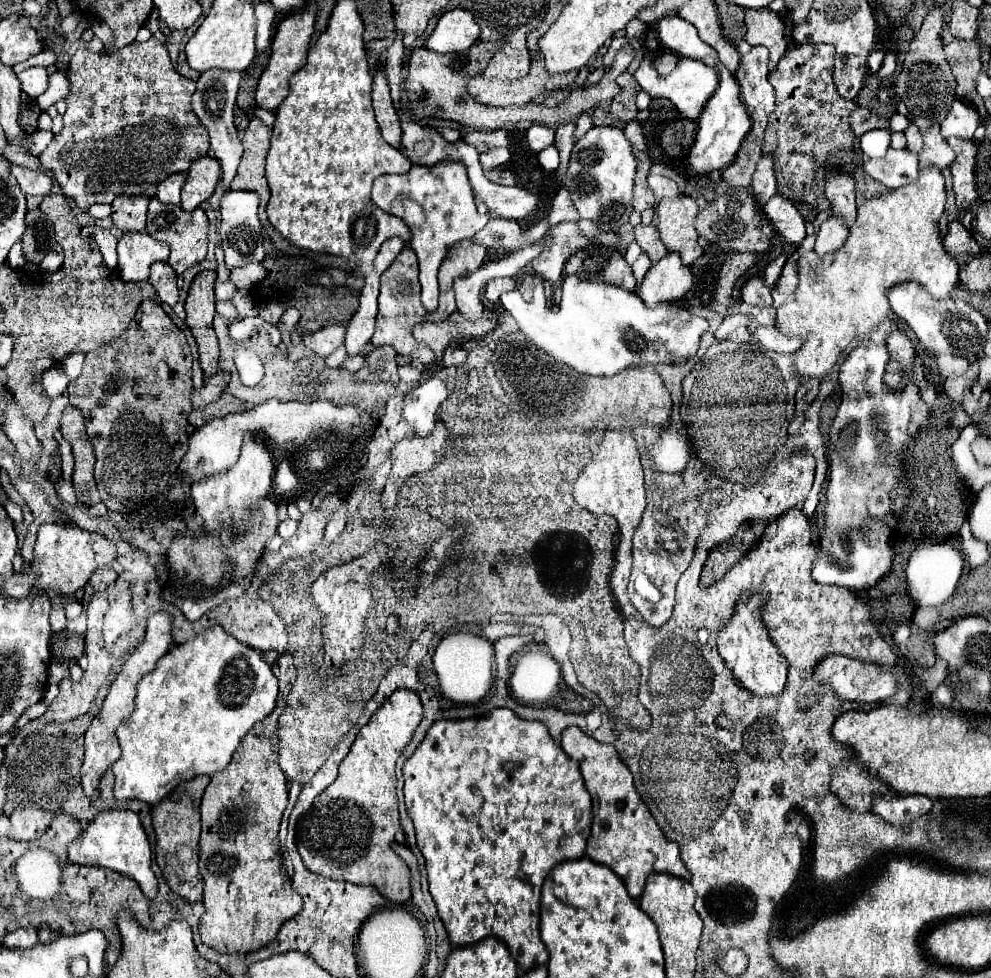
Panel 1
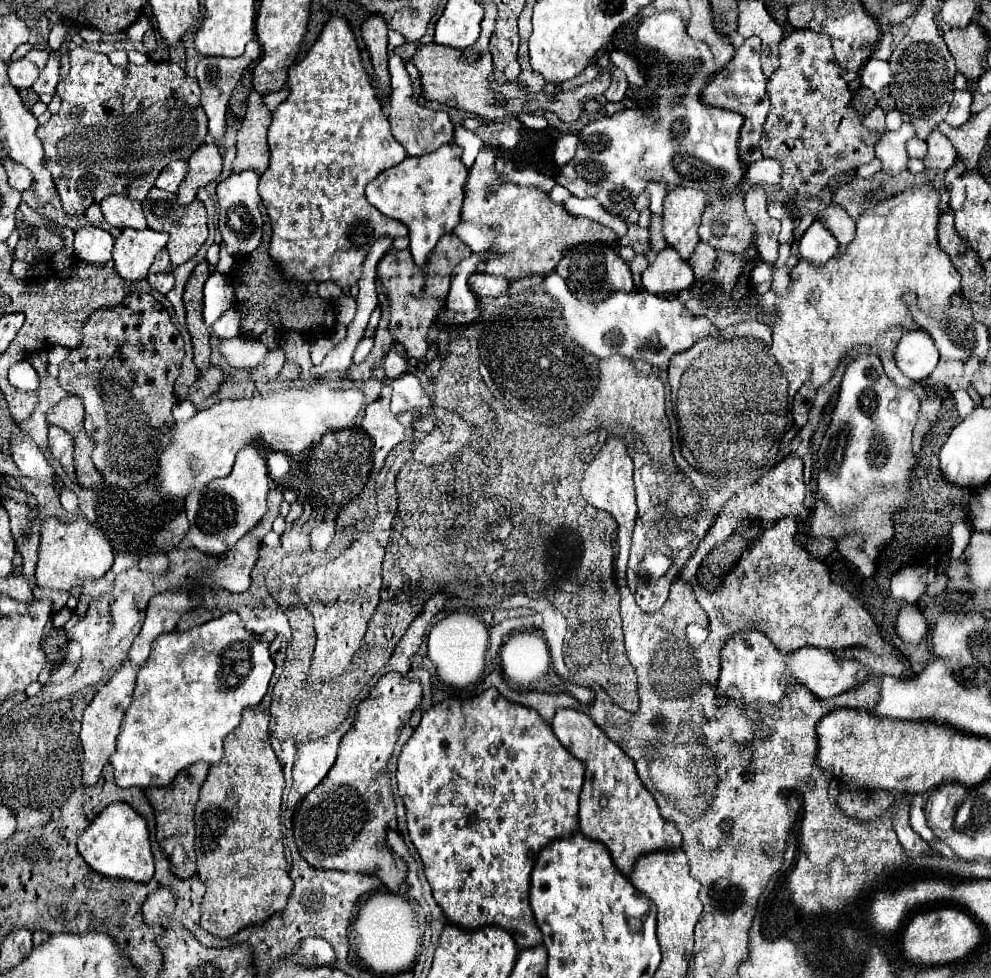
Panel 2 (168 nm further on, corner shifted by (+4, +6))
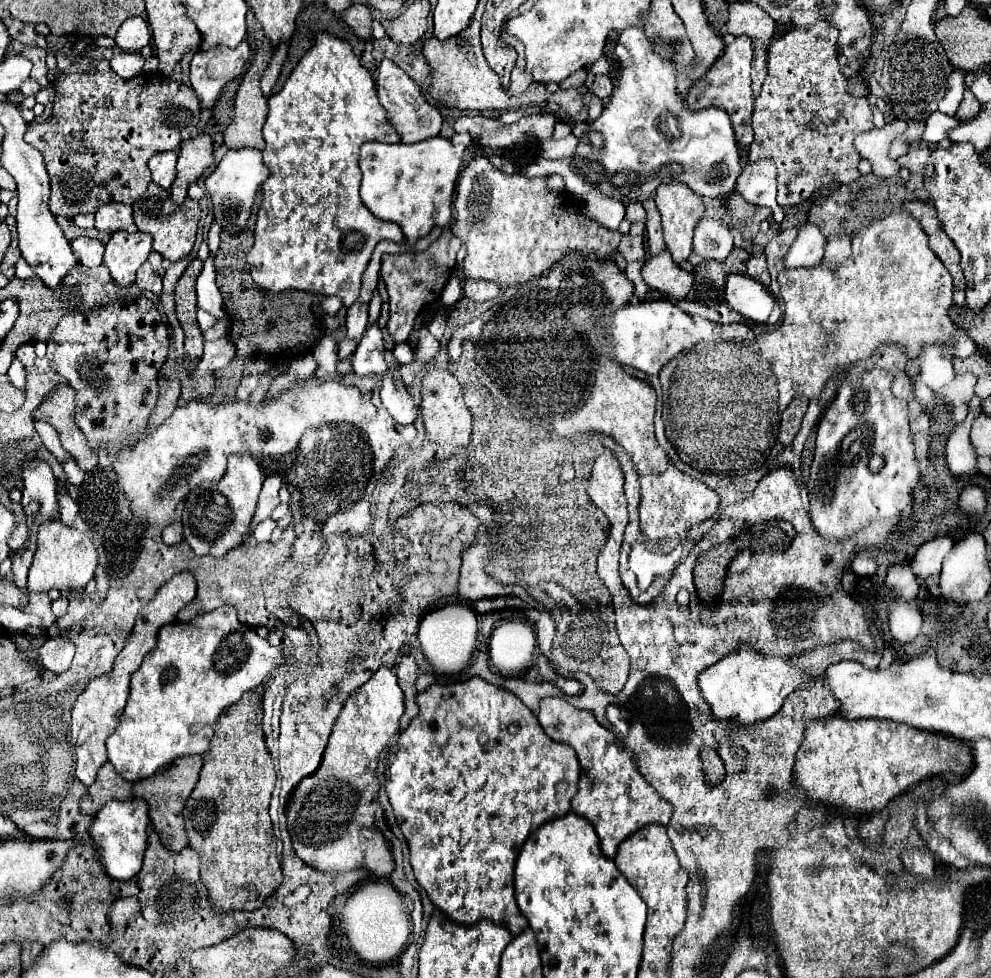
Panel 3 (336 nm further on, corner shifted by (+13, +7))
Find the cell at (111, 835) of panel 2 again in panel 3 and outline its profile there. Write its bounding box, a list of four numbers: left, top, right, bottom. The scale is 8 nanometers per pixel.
[89,799,149,881]

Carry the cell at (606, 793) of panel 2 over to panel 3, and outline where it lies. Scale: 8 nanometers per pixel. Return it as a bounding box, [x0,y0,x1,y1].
[537,697,673,859]

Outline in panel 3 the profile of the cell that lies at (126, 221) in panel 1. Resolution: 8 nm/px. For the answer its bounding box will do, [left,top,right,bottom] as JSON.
[95,201,137,233]

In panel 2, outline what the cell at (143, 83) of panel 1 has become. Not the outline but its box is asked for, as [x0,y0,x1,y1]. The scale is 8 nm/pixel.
[36,48,208,216]

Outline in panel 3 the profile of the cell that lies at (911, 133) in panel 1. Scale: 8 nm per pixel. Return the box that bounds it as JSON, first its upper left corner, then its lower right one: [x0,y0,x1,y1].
[899,143,931,173]

